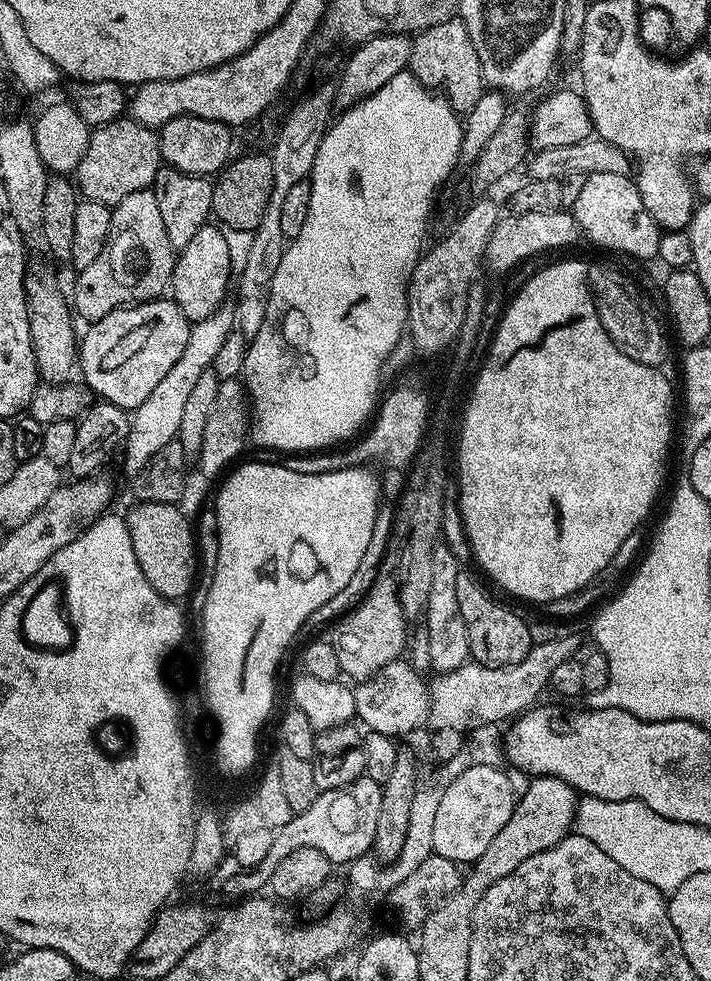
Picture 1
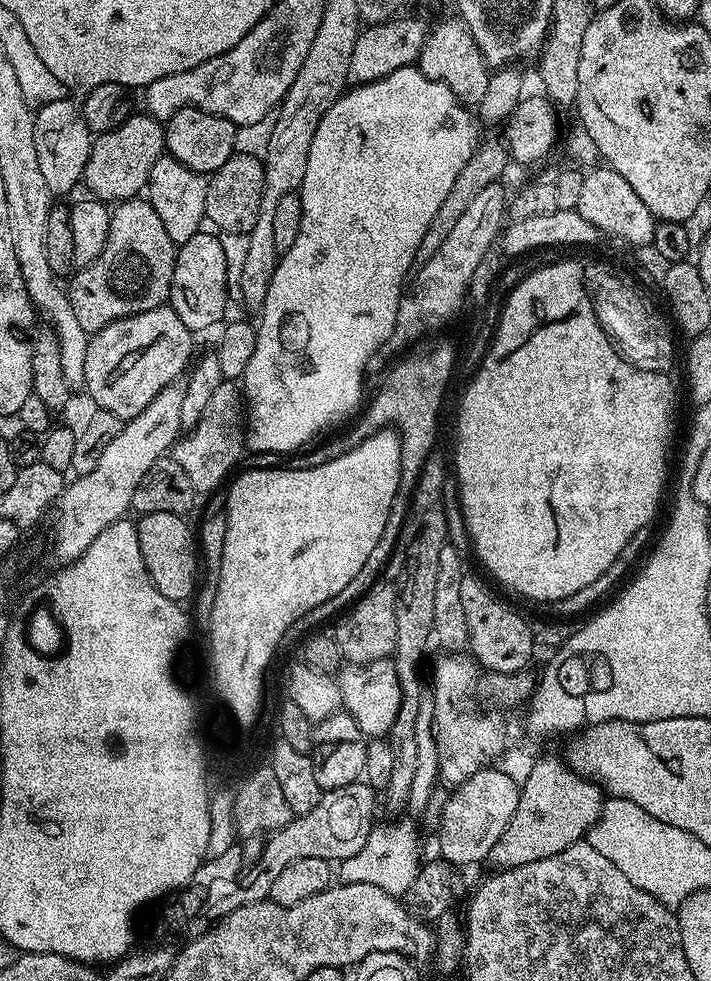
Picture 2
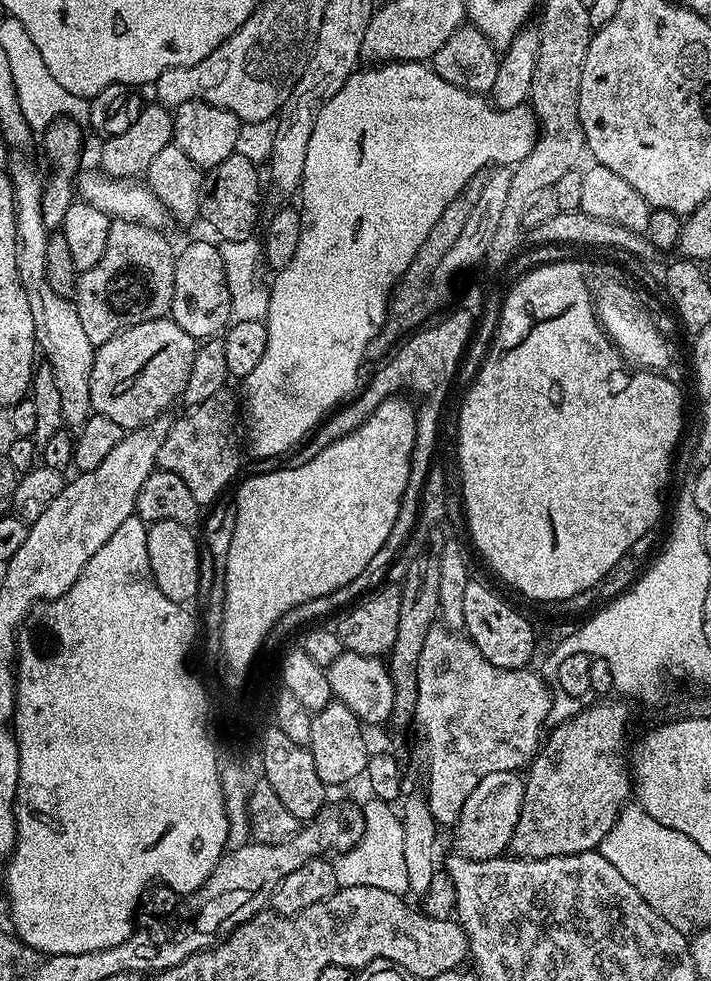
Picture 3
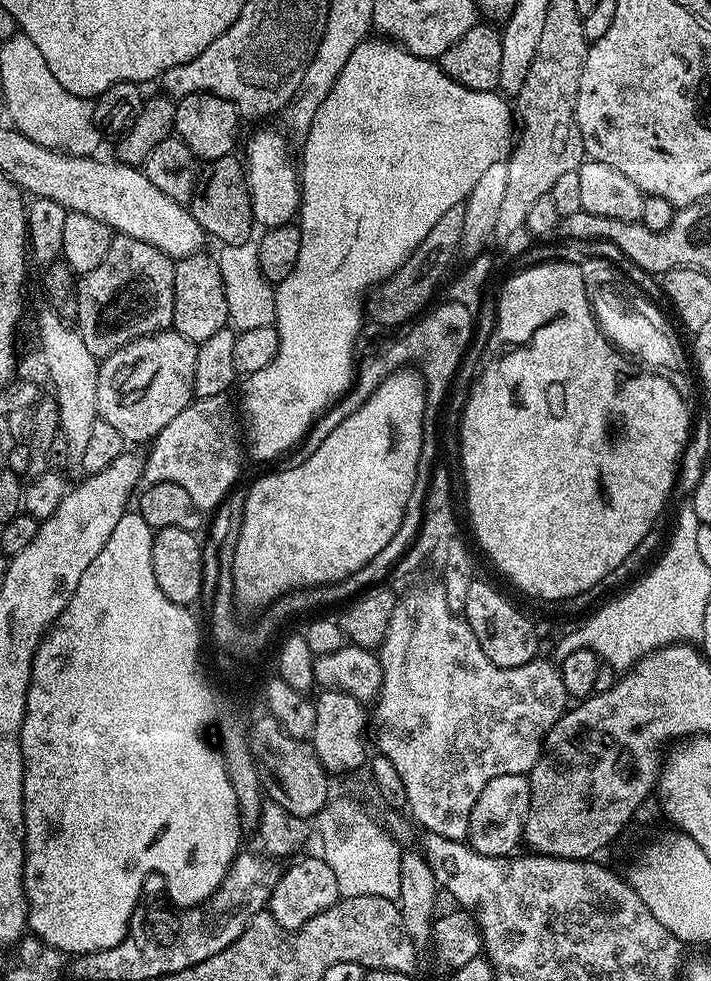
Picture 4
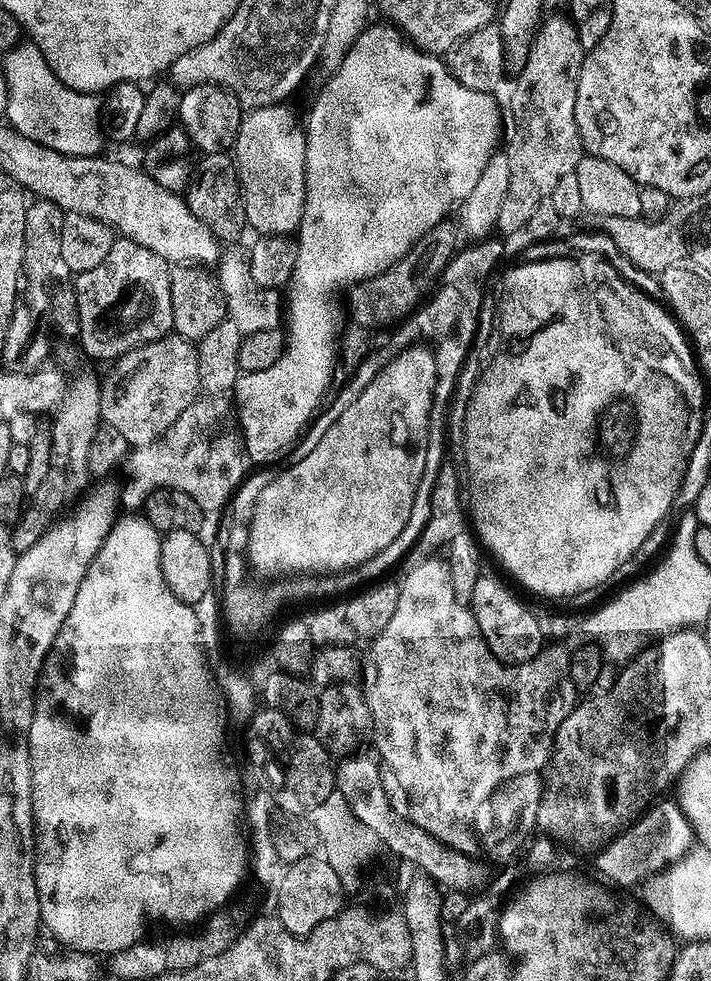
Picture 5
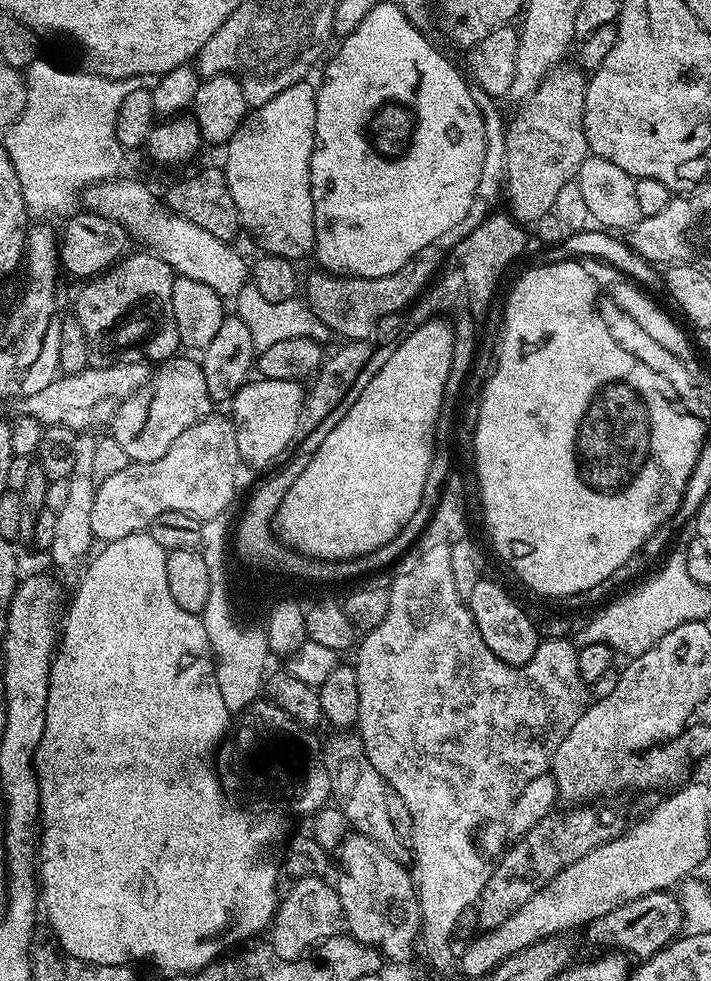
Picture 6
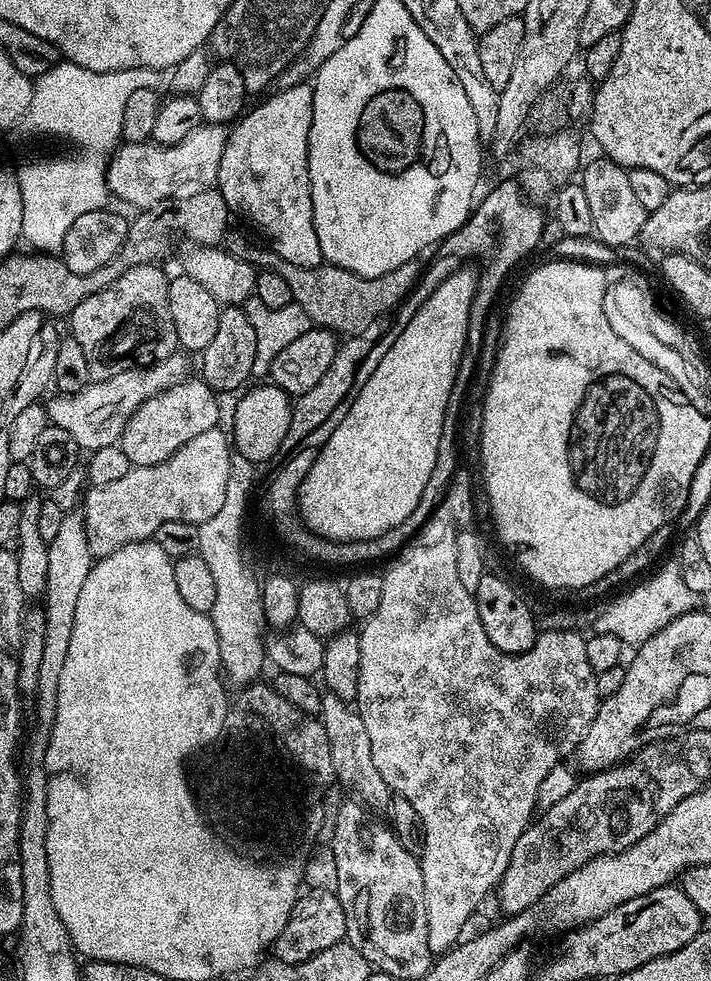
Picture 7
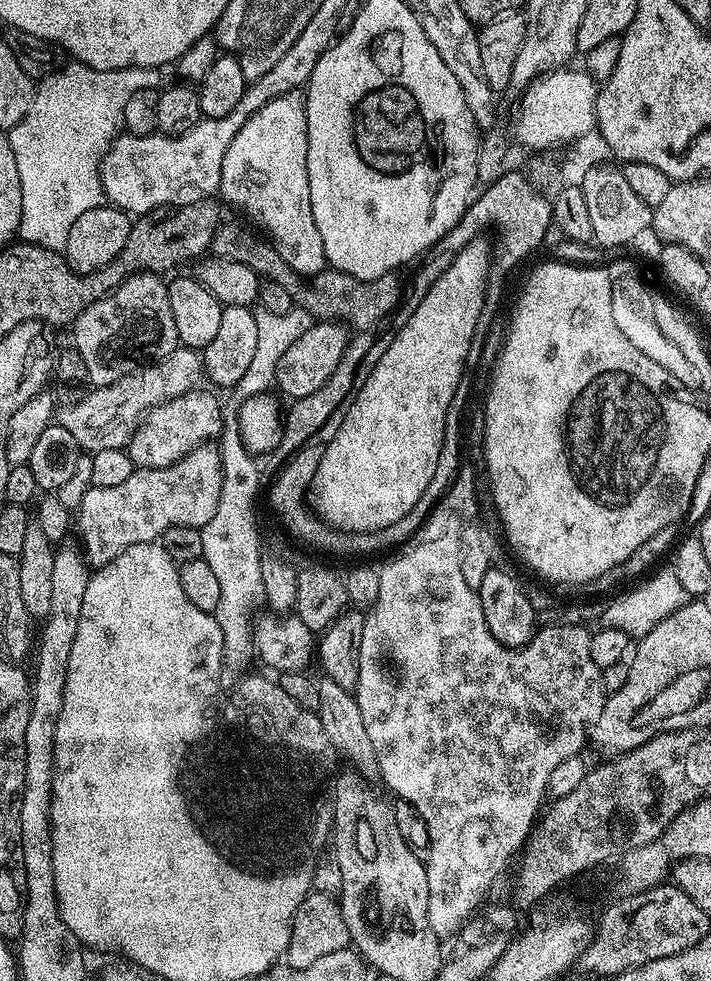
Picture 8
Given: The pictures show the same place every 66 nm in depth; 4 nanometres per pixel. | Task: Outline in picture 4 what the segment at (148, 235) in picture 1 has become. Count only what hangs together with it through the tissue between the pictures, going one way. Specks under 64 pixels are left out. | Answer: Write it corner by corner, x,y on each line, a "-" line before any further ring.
119,234
113,235
110,250
106,250
106,258
94,266
94,270
83,273
77,279
78,314
75,327
82,334
82,342
90,349
90,354
103,358
114,354
122,346
143,336
153,336
155,332
163,332
172,328
174,318
174,274
176,266
173,257
162,250
140,242
138,238
130,238

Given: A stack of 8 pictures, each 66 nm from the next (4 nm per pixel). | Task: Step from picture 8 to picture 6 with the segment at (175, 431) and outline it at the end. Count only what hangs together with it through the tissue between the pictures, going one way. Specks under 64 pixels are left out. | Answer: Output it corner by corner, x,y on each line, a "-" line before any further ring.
177,354
169,356
159,365
152,376
152,389
148,392
148,401
144,408
132,402
124,402
115,409
111,417
110,435
126,450
129,461
137,464
154,462
170,450
174,438
182,434
192,424
197,424
213,411
214,402
206,390
206,376
203,367
188,356

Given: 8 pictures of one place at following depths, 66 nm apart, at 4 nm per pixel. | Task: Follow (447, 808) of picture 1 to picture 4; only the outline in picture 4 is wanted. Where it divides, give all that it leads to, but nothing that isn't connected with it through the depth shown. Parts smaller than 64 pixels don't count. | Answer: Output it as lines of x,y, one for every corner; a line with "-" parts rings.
522,773
494,778
474,802
469,816
467,843
483,856
511,857
521,847
526,818
530,814
531,779

